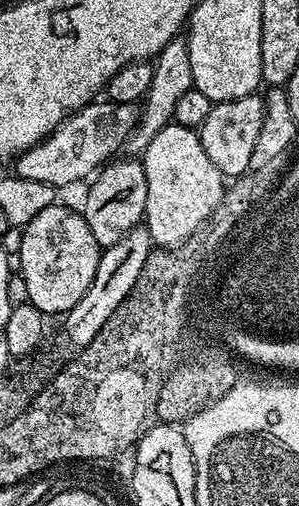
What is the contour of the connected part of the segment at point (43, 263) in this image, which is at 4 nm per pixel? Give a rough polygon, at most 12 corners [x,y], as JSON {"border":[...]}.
{"border":[[62,204],[22,229],[27,301],[63,316],[93,284],[101,253]]}

